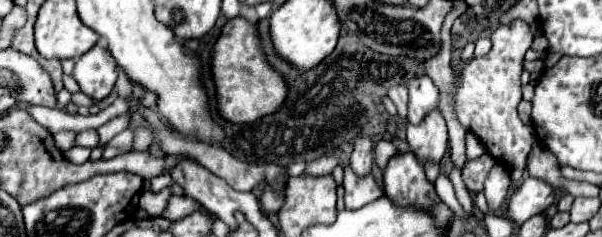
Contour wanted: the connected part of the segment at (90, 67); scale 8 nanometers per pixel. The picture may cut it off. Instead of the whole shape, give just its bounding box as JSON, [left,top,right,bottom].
[72,44,118,100]

